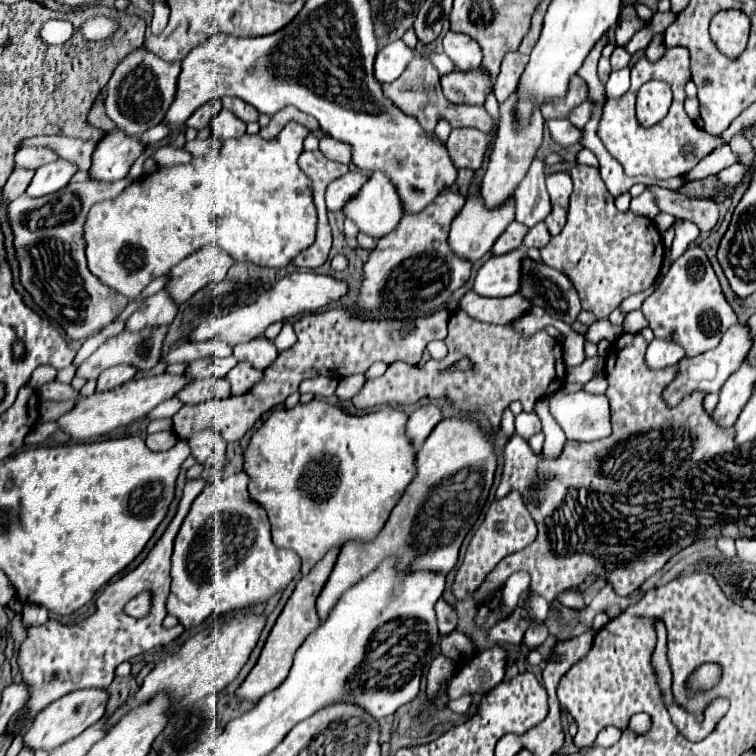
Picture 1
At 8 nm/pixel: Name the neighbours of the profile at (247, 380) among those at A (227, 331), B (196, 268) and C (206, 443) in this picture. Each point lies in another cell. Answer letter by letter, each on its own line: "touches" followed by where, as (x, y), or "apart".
A: apart
B: apart
C: apart

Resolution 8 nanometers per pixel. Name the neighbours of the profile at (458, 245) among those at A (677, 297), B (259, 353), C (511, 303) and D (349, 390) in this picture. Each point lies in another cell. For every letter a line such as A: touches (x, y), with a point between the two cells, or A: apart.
A: apart
B: apart
C: apart
D: apart

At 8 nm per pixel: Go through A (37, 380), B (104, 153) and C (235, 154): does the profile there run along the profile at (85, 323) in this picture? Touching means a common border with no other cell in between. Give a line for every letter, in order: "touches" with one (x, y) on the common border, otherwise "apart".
A: apart
B: touches (107, 181)
C: touches (85, 247)

